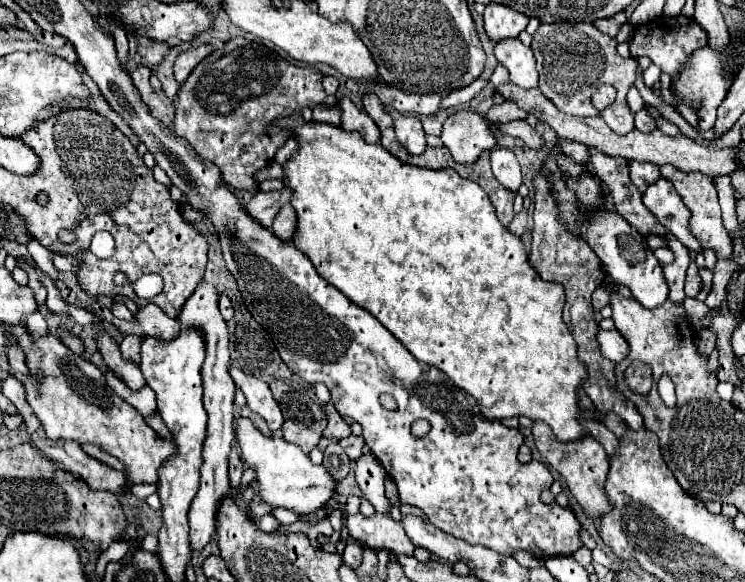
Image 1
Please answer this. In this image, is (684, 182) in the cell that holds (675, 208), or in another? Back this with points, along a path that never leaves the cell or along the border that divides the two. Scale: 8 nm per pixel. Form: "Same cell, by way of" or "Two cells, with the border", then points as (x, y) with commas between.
Two cells, with the border (660, 176), (671, 180), (671, 183), (673, 183), (675, 189), (686, 203), (687, 209), (690, 211), (688, 230), (691, 230), (692, 236), (697, 242)

